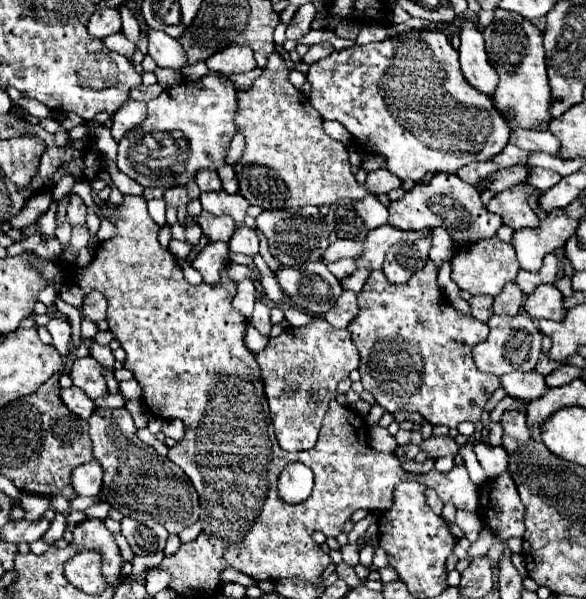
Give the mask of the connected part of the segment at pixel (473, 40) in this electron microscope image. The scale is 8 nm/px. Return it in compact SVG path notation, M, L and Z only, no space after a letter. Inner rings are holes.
M462 19L460 21L460 39L462 45L458 49L460 53L460 65L464 79L484 95L492 99L496 87L498 87L498 73L494 67L490 67L490 61L486 59L486 49L484 49L484 39L482 31L478 29L476 23Z

